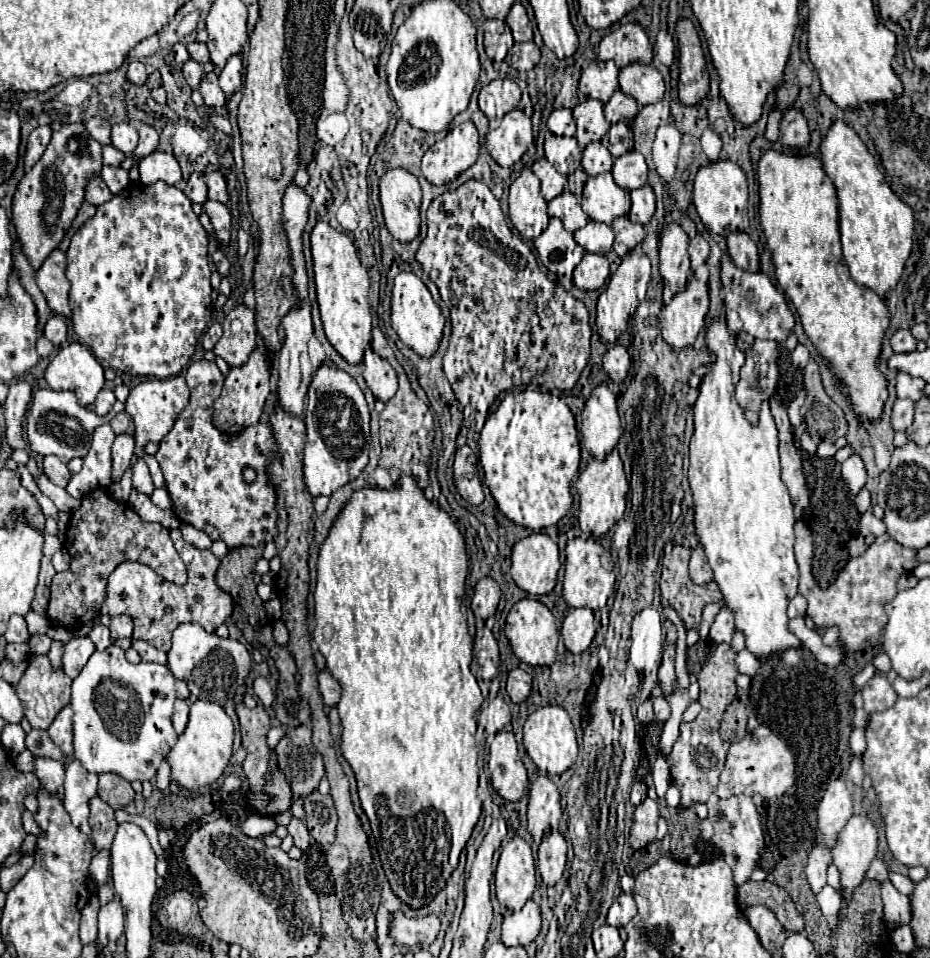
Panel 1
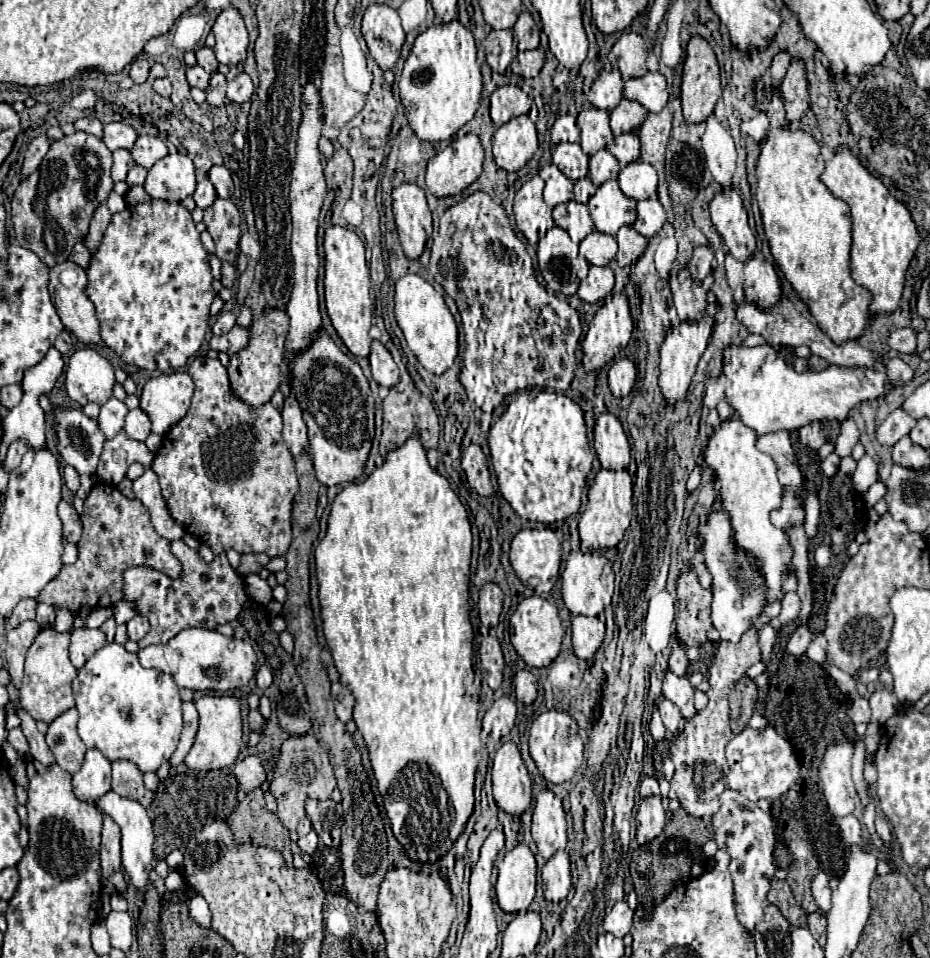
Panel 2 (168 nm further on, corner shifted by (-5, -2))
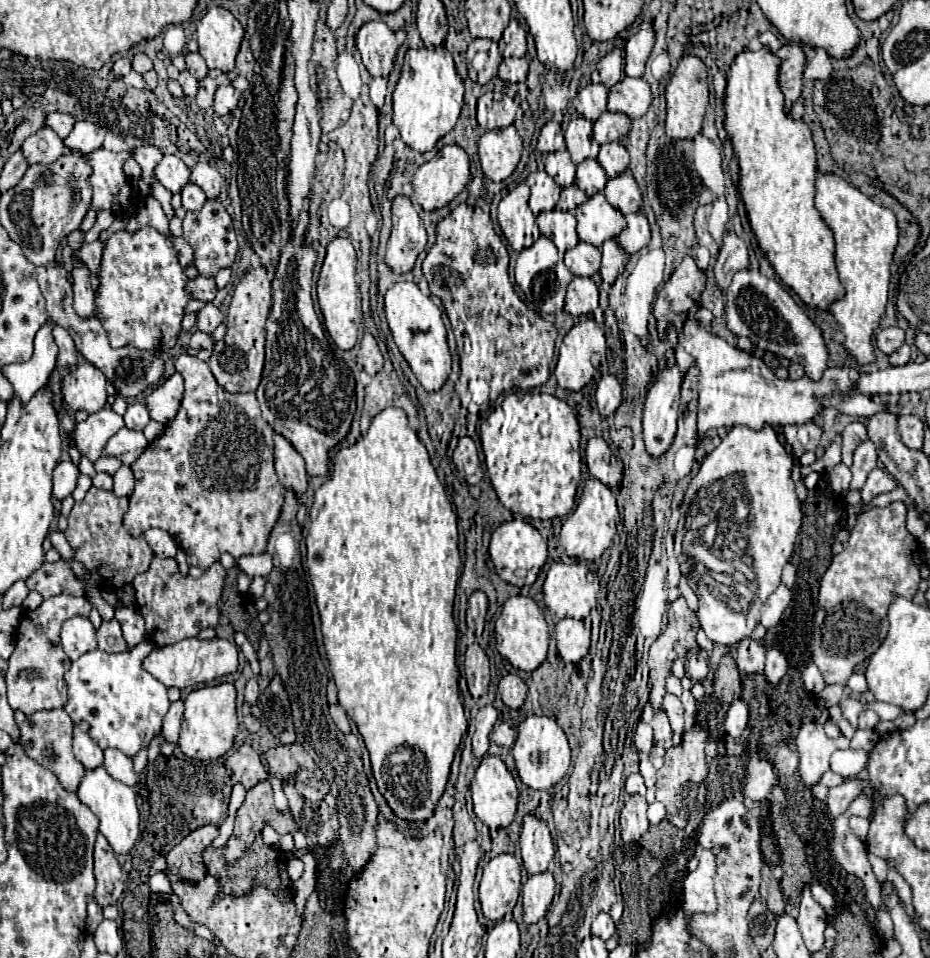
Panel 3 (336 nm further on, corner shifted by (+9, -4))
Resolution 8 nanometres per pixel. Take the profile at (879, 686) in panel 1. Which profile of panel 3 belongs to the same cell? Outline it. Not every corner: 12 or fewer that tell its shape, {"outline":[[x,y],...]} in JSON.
{"outline":[[874,711],[860,713],[858,729],[876,729],[880,723]]}

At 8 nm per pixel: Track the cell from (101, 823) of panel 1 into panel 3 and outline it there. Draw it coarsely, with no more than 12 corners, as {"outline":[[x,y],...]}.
{"outline":[[102,833],[94,847],[94,901],[116,905],[124,891],[116,853]]}

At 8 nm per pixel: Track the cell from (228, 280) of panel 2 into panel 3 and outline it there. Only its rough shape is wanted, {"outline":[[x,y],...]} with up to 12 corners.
{"outline":[[196,277],[186,283],[192,299],[212,301],[216,285],[212,277]]}

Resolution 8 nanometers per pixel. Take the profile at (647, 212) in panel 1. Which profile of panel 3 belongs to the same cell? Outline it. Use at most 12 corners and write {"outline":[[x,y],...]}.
{"outline":[[626,215],[618,243],[632,255],[650,243],[648,219]]}

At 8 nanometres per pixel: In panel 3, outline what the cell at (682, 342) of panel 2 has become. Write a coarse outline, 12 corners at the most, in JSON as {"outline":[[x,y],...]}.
{"outline":[[660,369],[644,403],[644,445],[652,457],[676,435],[682,375]]}

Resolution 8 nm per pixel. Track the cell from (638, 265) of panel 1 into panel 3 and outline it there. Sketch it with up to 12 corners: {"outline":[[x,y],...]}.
{"outline":[[594,319],[576,323],[560,345],[558,385],[580,391],[594,377],[592,355],[606,339]]}

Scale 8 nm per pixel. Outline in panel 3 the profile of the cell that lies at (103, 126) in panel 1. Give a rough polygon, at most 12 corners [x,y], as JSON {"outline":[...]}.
{"outline":[[48,113],[46,127],[62,139],[74,127],[74,117],[64,113]]}

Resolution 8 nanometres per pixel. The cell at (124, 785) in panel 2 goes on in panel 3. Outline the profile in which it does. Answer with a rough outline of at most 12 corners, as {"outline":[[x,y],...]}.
{"outline":[[104,749],[106,771],[136,785],[132,757],[120,749]]}

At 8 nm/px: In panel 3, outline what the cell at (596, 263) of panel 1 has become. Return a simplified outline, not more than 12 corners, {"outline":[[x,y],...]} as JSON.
{"outline":[[574,277],[564,311],[580,317],[598,307],[598,287],[590,277]]}

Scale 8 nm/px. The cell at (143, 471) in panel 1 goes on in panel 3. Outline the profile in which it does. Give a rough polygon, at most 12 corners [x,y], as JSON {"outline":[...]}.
{"outline":[[102,455],[94,467],[114,475],[120,469],[118,457]]}

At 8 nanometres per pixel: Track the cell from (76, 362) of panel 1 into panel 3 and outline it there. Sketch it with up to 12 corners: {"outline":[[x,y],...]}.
{"outline":[[82,363],[64,377],[72,411],[106,405],[106,377]]}

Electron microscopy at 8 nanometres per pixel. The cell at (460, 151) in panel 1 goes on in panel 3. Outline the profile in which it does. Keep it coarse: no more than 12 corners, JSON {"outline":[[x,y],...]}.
{"outline":[[446,145],[412,179],[424,211],[446,207],[468,183],[468,155]]}

